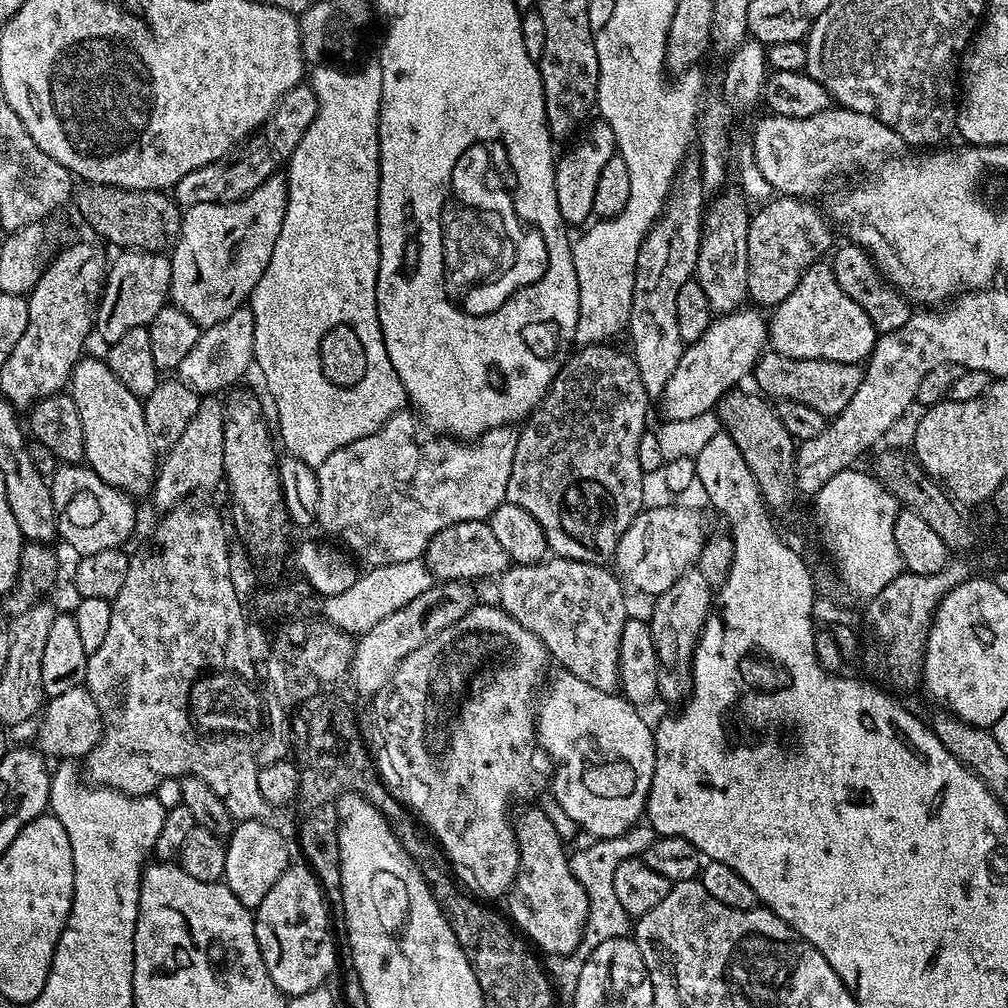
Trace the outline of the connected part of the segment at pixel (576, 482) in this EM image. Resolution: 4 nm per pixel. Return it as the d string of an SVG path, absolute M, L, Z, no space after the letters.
M608 342L599 344L585 344L577 347L572 357L565 359L560 365L560 372L554 378L554 382L548 387L548 393L544 395L539 406L532 411L532 415L523 421L517 438L517 450L514 453L514 462L510 471L509 485L506 486L507 503L514 506L522 506L526 514L534 514L538 526L546 534L546 542L549 549L559 559L577 560L587 564L603 565L611 561L616 555L616 547L622 538L622 534L634 522L634 518L643 509L642 502L642 480L645 469L640 467L640 440L643 438L648 420L648 403L650 397L648 391L642 386L642 374L638 374L636 361L632 359L627 351L619 352Z

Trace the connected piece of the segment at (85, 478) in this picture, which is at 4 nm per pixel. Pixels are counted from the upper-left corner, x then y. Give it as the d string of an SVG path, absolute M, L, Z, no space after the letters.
M64 464L50 478L52 501L56 511L56 531L80 556L98 554L98 550L124 548L136 528L137 501L119 488L111 488L87 466Z

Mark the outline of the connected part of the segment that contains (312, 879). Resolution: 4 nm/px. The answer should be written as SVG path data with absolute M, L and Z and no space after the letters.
M290 866L270 886L270 894L254 909L256 941L274 978L274 986L291 998L321 987L336 964L336 948L332 945L332 932L328 929L329 905L320 881L307 866Z

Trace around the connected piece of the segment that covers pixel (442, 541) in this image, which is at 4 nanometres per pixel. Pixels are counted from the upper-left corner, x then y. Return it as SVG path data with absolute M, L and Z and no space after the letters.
M487 519L462 521L438 530L438 534L430 538L422 561L429 574L440 582L477 582L483 576L496 578L510 567L506 549L494 538L494 530Z

